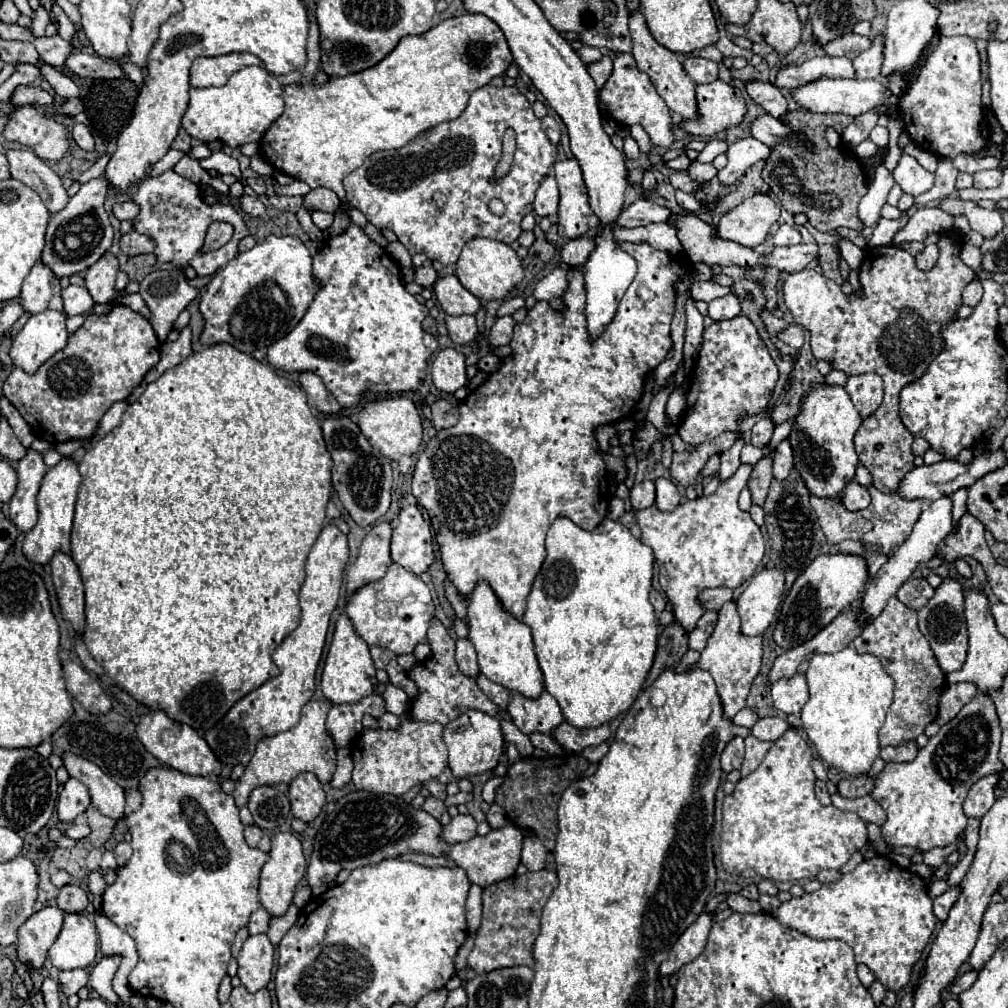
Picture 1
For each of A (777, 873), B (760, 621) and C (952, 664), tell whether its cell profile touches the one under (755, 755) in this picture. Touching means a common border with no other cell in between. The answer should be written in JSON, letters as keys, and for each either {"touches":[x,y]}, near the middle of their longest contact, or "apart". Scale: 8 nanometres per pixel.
{"A":{"touches":[760,764]},"B":"apart","C":"apart"}

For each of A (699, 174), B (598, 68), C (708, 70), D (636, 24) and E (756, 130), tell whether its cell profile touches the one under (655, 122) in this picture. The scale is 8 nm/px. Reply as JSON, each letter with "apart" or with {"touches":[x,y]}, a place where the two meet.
{"A":"apart","B":{"touches":[608,76]},"C":"apart","D":{"touches":[650,82]},"E":"apart"}

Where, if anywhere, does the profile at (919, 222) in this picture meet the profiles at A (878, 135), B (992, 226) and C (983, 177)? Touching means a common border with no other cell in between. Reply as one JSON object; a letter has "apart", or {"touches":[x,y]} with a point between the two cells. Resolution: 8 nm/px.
{"A":"apart","B":{"touches":[943,210]},"C":"apart"}

